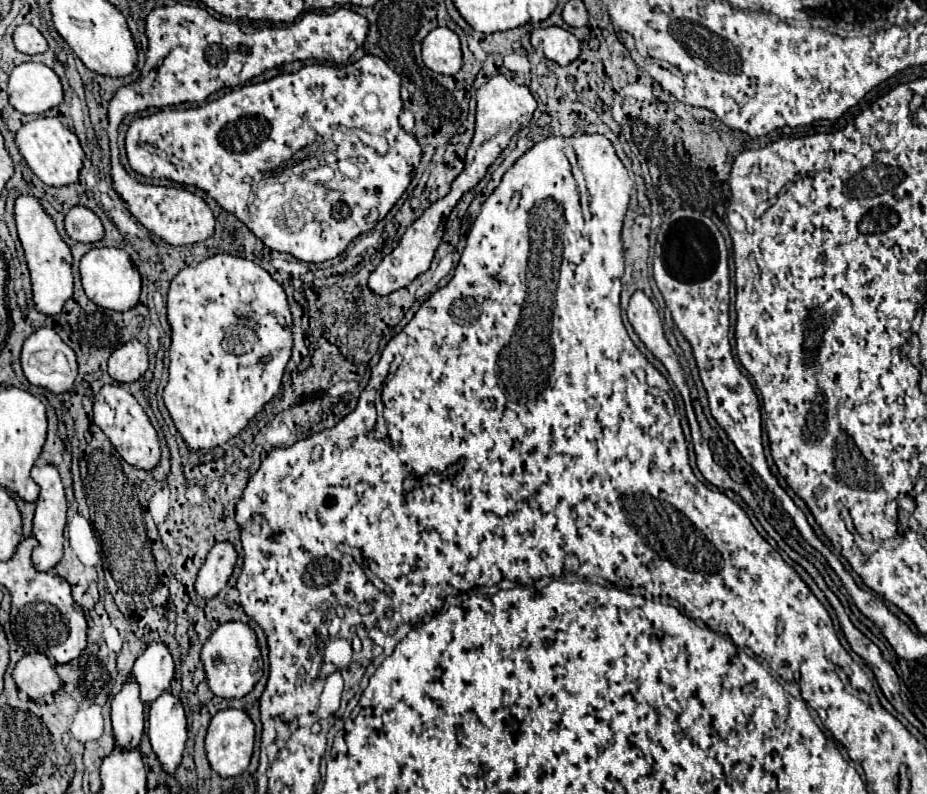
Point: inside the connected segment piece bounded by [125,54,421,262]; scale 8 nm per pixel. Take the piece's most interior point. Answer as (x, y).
(247, 150)

